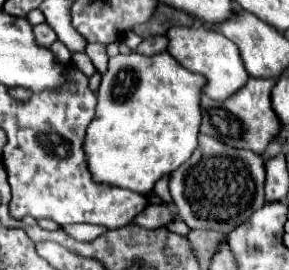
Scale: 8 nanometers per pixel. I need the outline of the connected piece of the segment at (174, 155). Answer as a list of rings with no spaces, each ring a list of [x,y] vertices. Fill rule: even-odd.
[[[136,51],[130,55],[112,57],[108,63],[108,73],[102,77],[100,89],[96,93],[96,117],[88,125],[84,137],[86,163],[92,179],[100,185],[124,187],[140,195],[152,193],[156,181],[188,161],[198,145],[202,87],[204,77],[180,67],[180,63],[168,55],[168,51],[154,57],[144,57]]]

